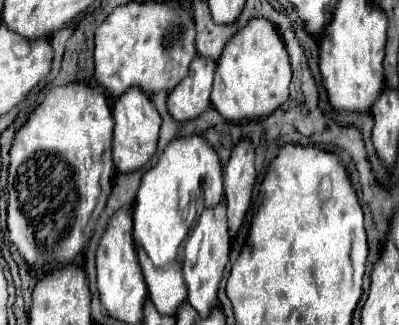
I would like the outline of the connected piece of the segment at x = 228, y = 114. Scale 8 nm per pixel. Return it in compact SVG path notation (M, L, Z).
M255 18L255 22L249 22L239 34L235 34L235 38L231 38L231 42L227 42L217 62L211 104L227 122L267 118L287 100L289 82L291 66L283 38L279 38L279 32L271 22Z

